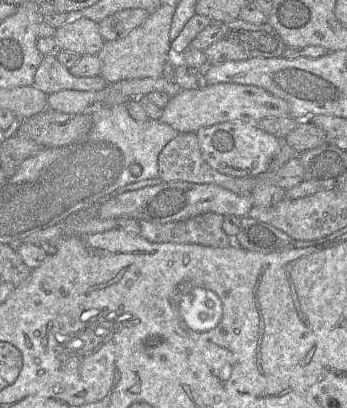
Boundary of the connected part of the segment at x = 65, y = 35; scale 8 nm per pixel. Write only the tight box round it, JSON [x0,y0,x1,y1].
[54,17,105,56]

